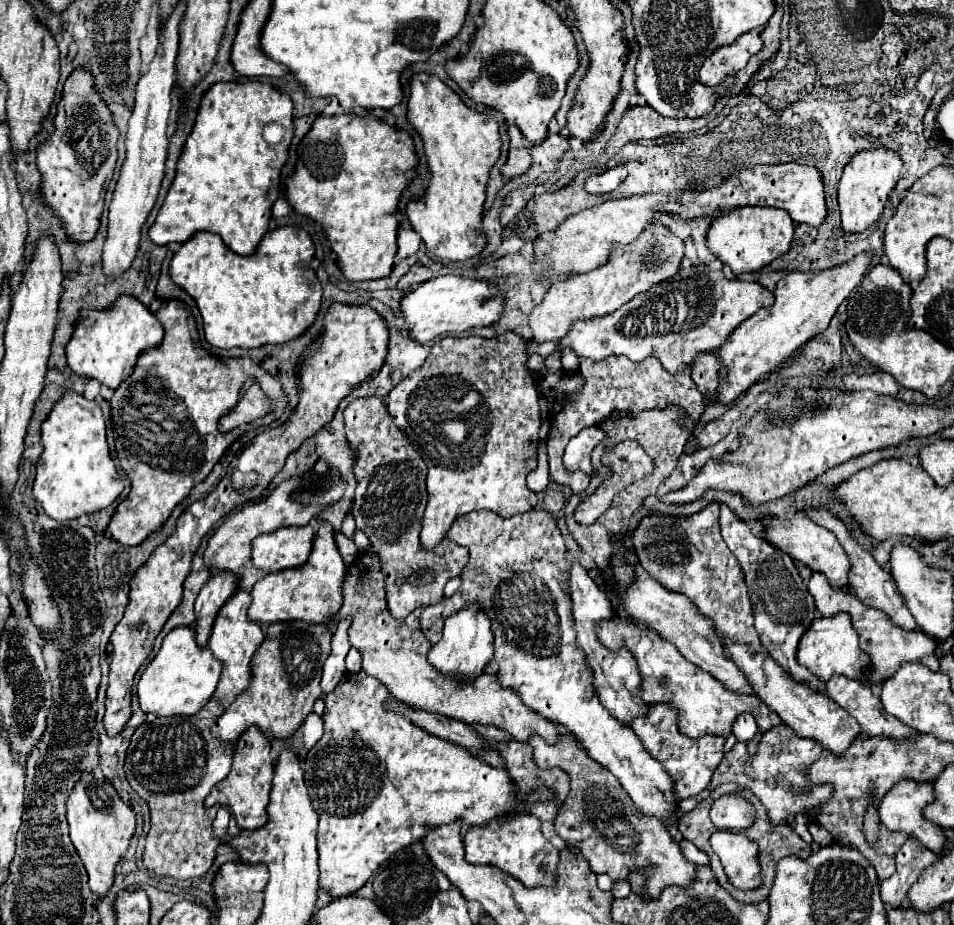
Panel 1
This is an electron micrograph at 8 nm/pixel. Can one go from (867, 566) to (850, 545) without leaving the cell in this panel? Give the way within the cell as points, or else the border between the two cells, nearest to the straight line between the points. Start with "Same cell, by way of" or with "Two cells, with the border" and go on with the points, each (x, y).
Same cell, by way of (867, 565)

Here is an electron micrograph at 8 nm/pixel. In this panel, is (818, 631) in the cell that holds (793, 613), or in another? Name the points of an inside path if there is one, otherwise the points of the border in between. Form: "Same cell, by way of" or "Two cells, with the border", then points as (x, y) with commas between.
Two cells, with the border (817, 615), (817, 618), (809, 625), (807, 631), (803, 633), (797, 647), (797, 663), (809, 670)

